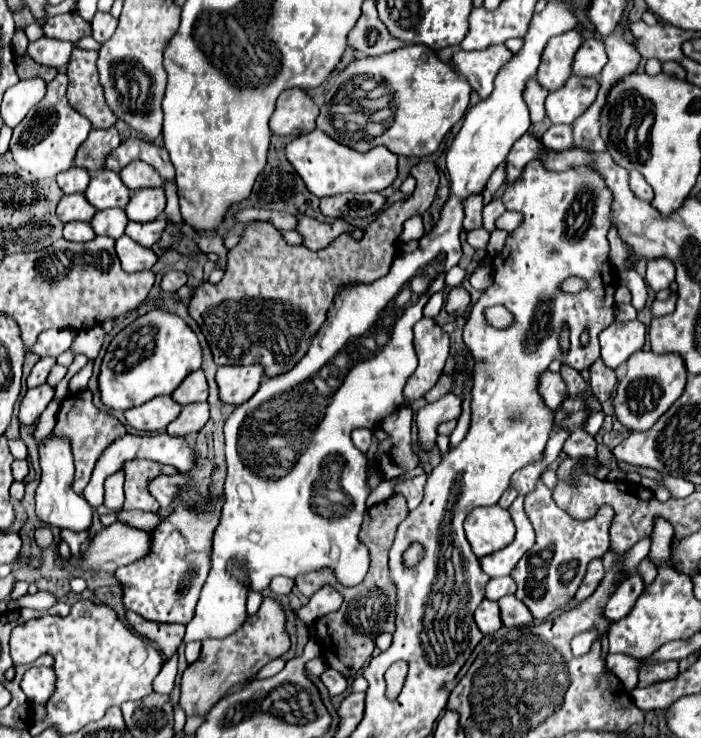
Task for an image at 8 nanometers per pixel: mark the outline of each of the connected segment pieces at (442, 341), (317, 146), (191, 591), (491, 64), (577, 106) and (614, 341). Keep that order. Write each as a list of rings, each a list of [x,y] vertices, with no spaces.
[[[422,317],[416,323],[414,345],[420,363],[414,375],[406,381],[406,399],[420,399],[428,389],[432,389],[450,357],[450,339],[434,319]]]
[[[320,129],[312,133],[300,135],[292,139],[284,149],[288,161],[296,169],[296,173],[306,183],[308,191],[316,197],[340,195],[340,193],[366,193],[366,191],[382,191],[394,183],[398,175],[398,157],[390,153],[386,147],[374,147],[368,153],[358,153],[346,145],[340,145]]]
[[[224,497],[208,499],[200,507],[178,505],[170,517],[164,517],[152,529],[152,553],[132,565],[114,571],[122,585],[122,603],[128,611],[156,623],[182,623],[194,617],[200,589],[212,567],[212,537],[220,523]]]
[[[492,45],[492,49],[480,49],[480,51],[456,49],[452,55],[452,63],[456,71],[470,81],[472,89],[480,95],[480,99],[486,99],[492,93],[498,69],[510,57],[512,53],[504,45]]]
[[[572,75],[564,87],[548,93],[546,113],[552,123],[574,123],[596,99],[598,81]]]
[[[614,321],[600,333],[602,345],[602,361],[606,367],[620,367],[634,351],[642,349],[646,341],[646,327],[634,321]]]

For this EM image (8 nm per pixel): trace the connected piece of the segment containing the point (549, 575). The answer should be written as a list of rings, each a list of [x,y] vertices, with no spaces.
[[[538,479],[536,489],[526,495],[524,507],[528,519],[534,525],[536,543],[514,567],[512,579],[518,585],[516,597],[530,609],[534,619],[546,619],[550,613],[562,609],[574,599],[576,589],[584,579],[588,563],[608,551],[608,529],[612,525],[614,509],[604,505],[592,519],[576,521],[568,513],[558,509],[558,505],[552,501],[552,491],[542,483],[542,479]]]

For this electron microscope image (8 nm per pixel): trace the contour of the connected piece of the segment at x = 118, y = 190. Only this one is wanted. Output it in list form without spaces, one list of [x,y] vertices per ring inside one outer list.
[[[102,169],[96,173],[86,189],[86,199],[96,209],[108,209],[108,207],[126,207],[130,201],[130,189],[122,183],[120,175],[108,169]]]

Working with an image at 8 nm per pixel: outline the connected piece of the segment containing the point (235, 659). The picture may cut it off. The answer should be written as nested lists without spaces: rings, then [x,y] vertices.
[[[264,599],[262,607],[256,615],[248,617],[246,623],[232,635],[224,639],[204,639],[200,659],[182,675],[182,695],[180,705],[186,715],[206,715],[224,695],[226,691],[256,675],[266,663],[284,655],[290,649],[290,639],[284,627],[284,611],[276,599]]]

